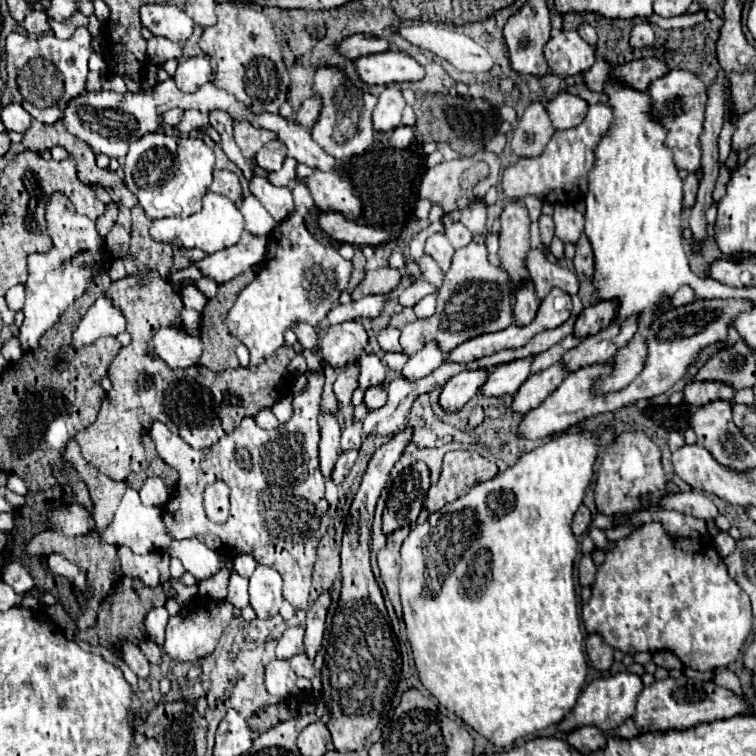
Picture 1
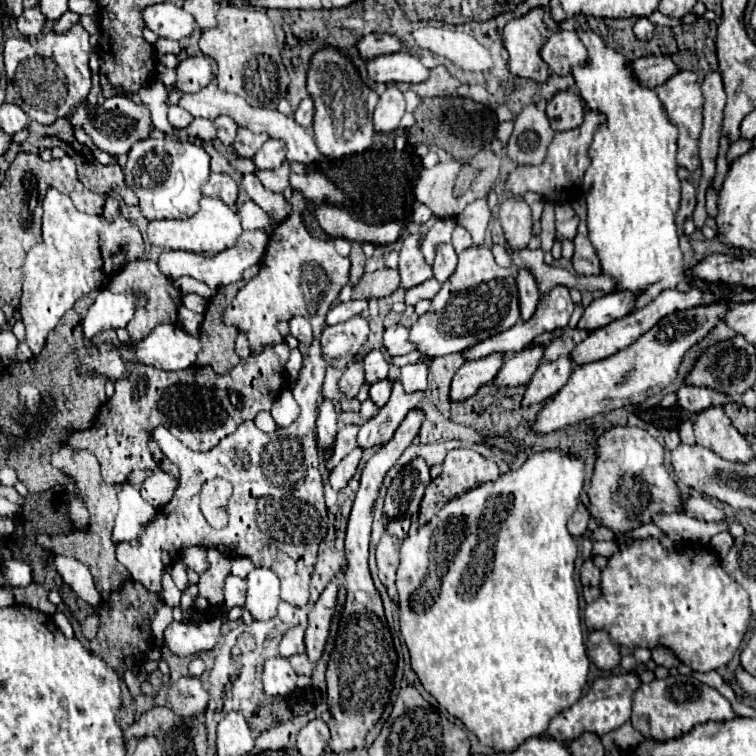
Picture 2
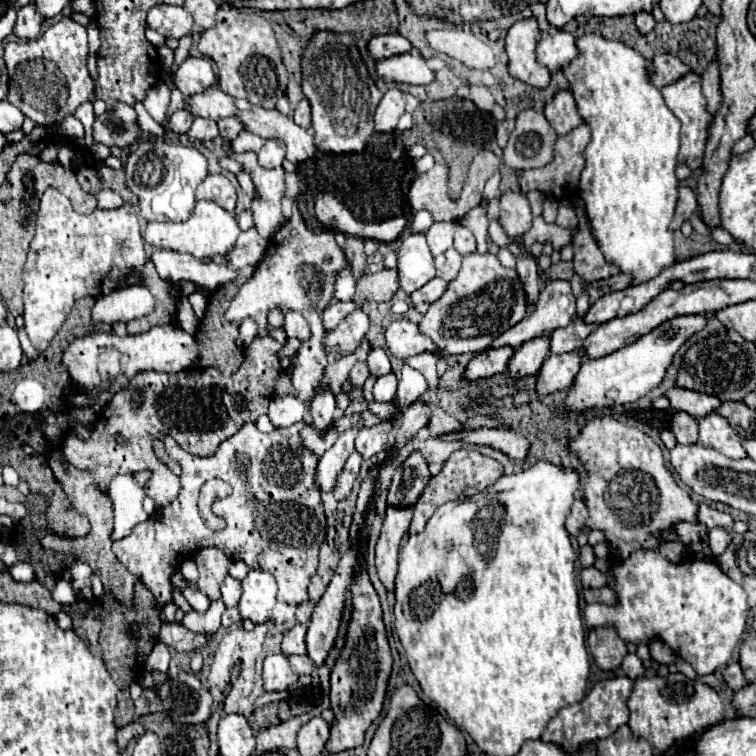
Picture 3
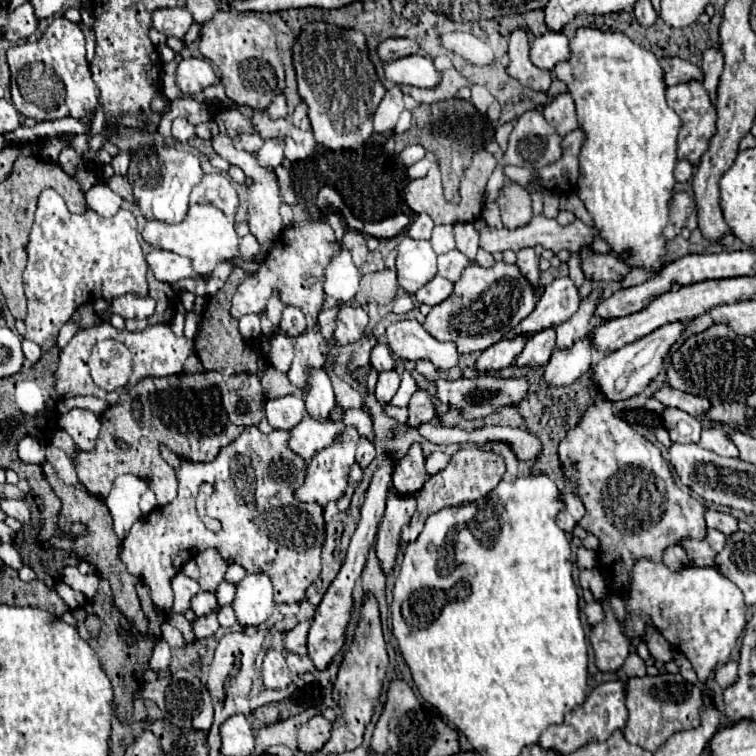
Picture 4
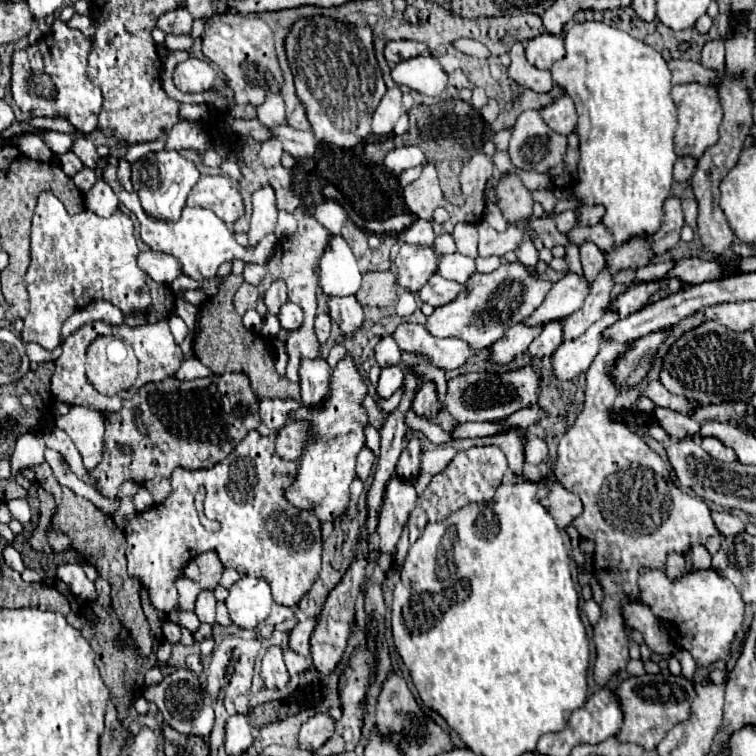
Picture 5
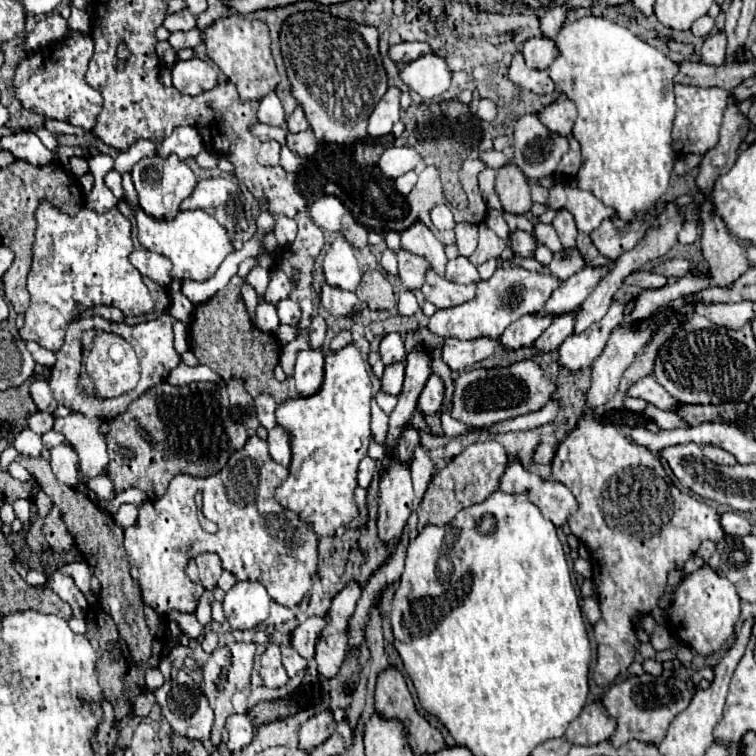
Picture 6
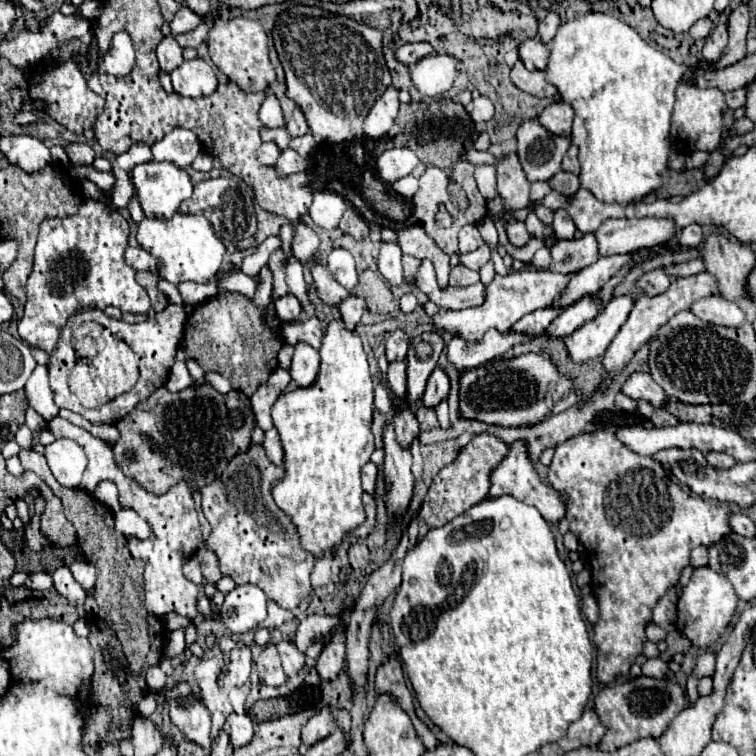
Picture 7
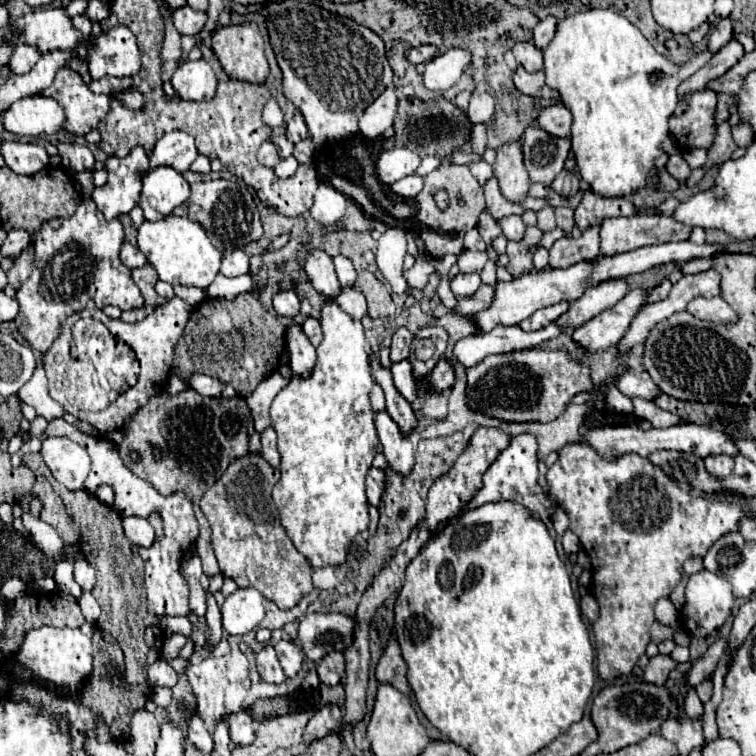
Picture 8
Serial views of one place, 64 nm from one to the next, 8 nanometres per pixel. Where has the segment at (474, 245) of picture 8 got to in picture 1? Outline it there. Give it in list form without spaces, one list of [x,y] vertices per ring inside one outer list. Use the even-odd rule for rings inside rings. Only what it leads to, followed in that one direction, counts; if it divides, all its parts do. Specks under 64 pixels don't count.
[[[456,222],[456,224],[448,224],[448,226],[446,226],[446,238],[450,240],[450,244],[452,244],[456,250],[472,242],[472,234],[470,234],[470,230],[468,230],[464,224],[460,224],[460,222]]]

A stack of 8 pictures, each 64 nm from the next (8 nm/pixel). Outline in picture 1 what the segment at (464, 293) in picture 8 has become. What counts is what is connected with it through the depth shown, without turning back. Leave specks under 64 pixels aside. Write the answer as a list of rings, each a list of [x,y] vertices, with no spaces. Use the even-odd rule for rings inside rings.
[[[434,234],[426,240],[424,250],[436,260],[436,264],[442,268],[442,272],[446,274],[452,266],[452,256],[454,256],[454,248],[452,244],[446,240],[444,234]]]

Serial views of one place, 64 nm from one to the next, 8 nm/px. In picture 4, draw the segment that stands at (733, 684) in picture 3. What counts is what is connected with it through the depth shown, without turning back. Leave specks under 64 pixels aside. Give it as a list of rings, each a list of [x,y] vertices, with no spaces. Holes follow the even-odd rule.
[[[731,661],[715,670],[715,680],[722,689],[738,680],[738,663]]]

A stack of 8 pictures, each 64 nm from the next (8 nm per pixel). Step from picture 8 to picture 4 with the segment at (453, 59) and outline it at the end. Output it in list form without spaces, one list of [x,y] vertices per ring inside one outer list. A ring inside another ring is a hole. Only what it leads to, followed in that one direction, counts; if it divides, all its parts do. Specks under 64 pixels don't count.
[[[424,54],[406,56],[384,64],[386,78],[396,84],[410,84],[416,88],[438,88],[442,74],[434,68],[434,62]]]

